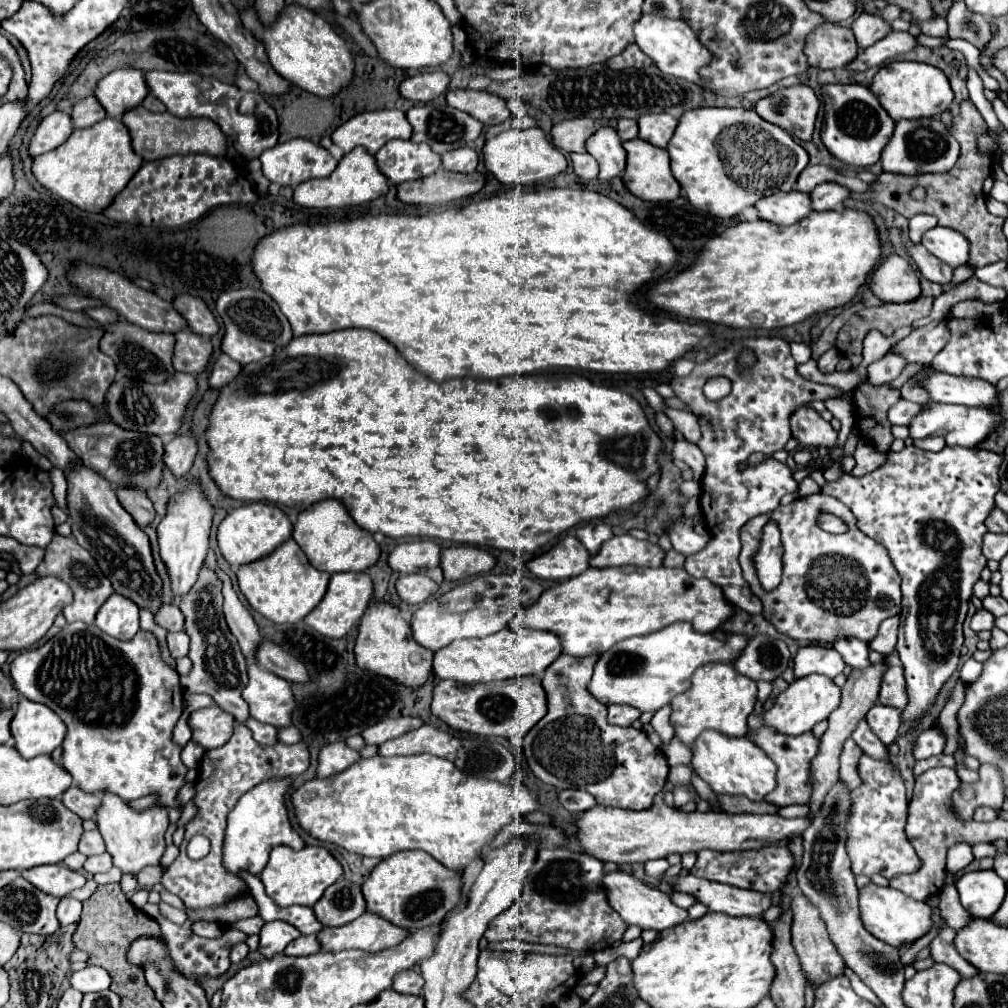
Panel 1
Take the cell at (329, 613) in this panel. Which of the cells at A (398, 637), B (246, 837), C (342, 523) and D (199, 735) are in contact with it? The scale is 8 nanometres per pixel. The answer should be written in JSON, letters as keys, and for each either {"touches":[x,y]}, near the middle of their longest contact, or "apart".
{"A":{"touches":[364,612]},"B":"apart","C":{"touches":[348,571]},"D":"apart"}

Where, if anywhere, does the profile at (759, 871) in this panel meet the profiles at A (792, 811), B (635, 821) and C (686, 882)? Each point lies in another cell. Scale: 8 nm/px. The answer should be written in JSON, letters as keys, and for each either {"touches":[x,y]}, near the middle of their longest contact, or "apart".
{"A":"apart","B":{"touches":[733,852]},"C":{"touches":[729,884]}}

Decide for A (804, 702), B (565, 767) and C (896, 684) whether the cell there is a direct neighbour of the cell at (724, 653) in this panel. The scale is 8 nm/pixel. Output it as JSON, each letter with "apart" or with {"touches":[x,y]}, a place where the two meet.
{"A":"apart","B":{"touches":[588,685]},"C":"apart"}

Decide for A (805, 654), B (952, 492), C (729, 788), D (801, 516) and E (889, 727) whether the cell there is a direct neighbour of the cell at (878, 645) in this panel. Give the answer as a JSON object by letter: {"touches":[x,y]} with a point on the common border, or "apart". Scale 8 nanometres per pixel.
{"A":"apart","B":{"touches":[897,630]},"C":"apart","D":{"touches":[880,624]},"E":"apart"}

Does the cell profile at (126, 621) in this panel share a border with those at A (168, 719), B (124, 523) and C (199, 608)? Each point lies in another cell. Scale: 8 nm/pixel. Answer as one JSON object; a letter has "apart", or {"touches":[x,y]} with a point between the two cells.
{"A":{"touches":[114,637]},"B":{"touches":[127,597]},"C":"apart"}

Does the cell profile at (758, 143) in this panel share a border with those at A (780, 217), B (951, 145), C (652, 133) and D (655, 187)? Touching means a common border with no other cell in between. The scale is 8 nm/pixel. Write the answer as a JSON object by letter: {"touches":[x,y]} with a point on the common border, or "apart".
{"A":{"touches":[773,193]},"B":"apart","C":{"touches":[672,134]},"D":{"touches":[672,172]}}

